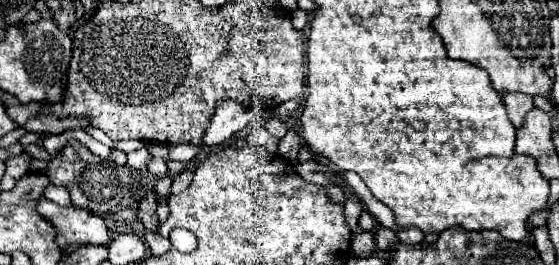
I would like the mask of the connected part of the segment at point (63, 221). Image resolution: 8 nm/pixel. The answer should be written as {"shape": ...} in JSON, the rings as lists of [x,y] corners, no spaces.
{"shape":[[[40,198],[38,212],[48,218],[58,230],[56,244],[66,248],[68,244],[80,246],[108,246],[112,234],[100,216],[90,216],[88,210],[80,208],[62,208],[46,198]]]}

